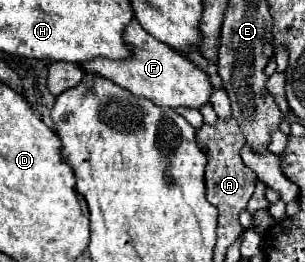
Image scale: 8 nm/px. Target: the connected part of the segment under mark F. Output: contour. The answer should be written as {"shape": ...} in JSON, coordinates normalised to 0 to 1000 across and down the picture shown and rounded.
{"shape":[[[443,73],[403,118],[403,149],[430,179],[423,225],[292,225],[292,240],[266,240],[272,271],[331,286],[384,317],[390,332],[410,332],[436,363],[495,378],[528,408],[652,416],[659,401],[685,393],[698,324],[685,294],[652,256],[639,256],[613,218],[567,195],[554,172],[502,149],[502,134],[489,134]]]}

